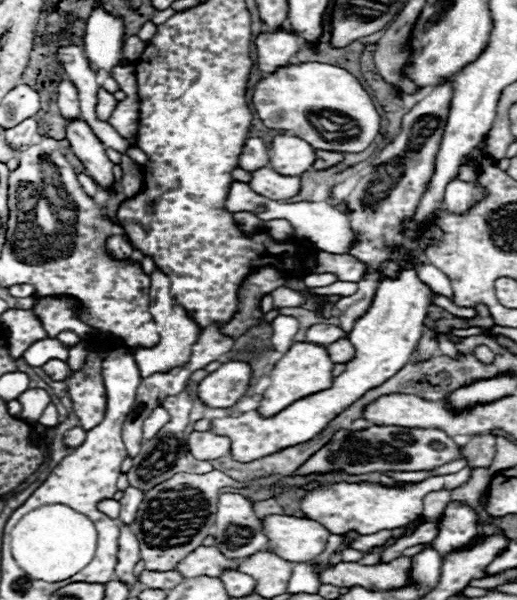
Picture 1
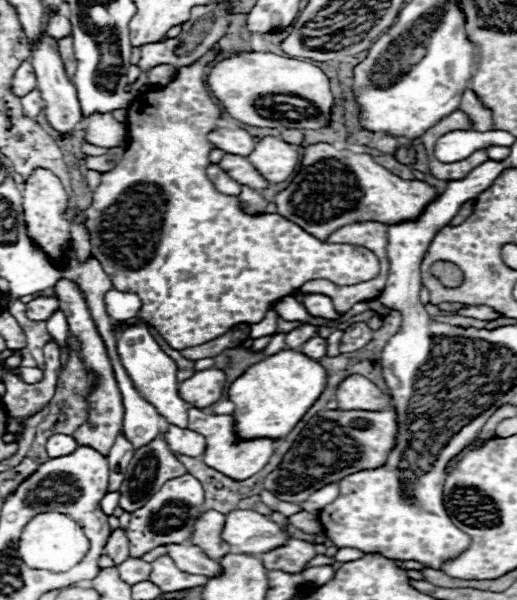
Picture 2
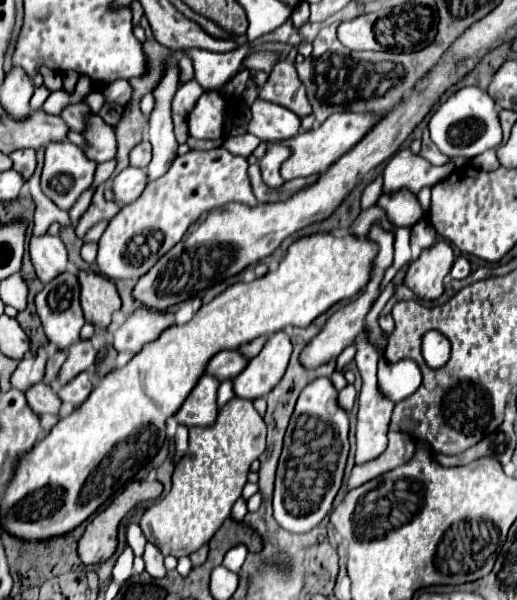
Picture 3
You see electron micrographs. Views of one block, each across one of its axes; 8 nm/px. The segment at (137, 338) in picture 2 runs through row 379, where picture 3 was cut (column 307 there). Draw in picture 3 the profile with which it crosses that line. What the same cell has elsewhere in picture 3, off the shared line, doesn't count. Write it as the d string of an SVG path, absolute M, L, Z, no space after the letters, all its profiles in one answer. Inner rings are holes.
M332 114L318 128L312 128L294 138L288 138L286 142L282 142L284 146L290 148L290 158L284 160L280 166L282 178L294 180L300 176L326 172L330 164L334 164L342 154L346 154L356 142L360 142L366 136L366 132L378 122L378 118L380 116L374 116L374 114Z

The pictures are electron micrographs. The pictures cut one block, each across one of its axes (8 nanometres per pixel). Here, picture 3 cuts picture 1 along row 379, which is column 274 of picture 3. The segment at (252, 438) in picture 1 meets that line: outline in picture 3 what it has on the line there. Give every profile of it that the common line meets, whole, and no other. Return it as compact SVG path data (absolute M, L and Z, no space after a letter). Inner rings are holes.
M284 332L274 334L266 342L262 352L250 360L250 366L246 366L246 370L242 370L238 378L234 378L234 394L246 400L264 398L266 394L270 394L282 380L290 354L290 338Z

